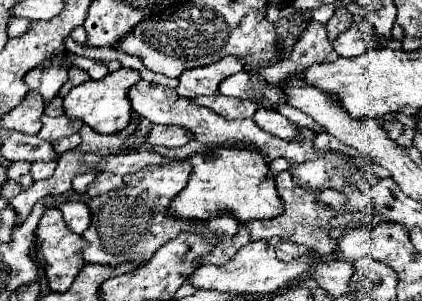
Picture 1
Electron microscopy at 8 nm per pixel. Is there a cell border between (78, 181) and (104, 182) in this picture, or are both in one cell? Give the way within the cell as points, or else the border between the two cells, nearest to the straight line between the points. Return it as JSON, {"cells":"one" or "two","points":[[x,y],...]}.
{"cells":"two","points":[[85,197],[87,190],[89,189],[89,186],[95,181],[96,172]]}

